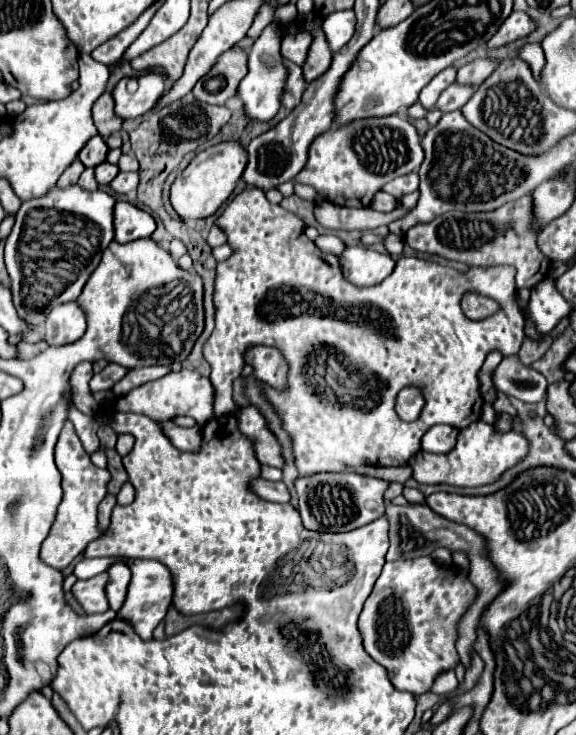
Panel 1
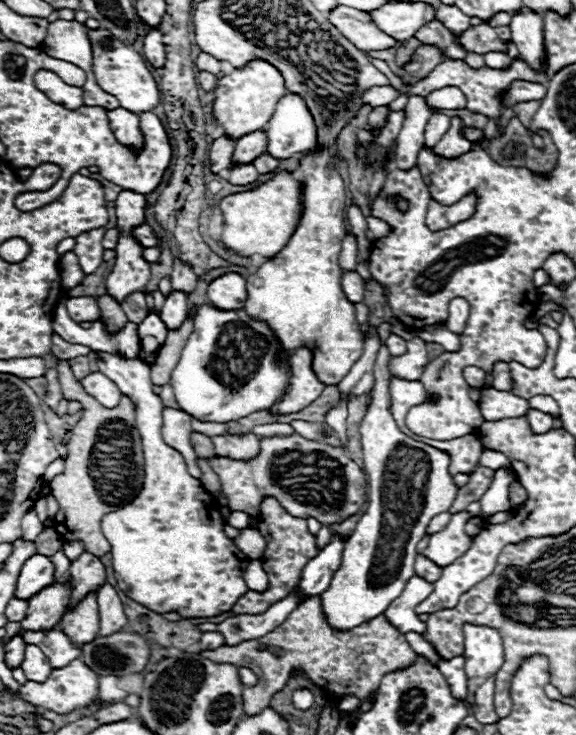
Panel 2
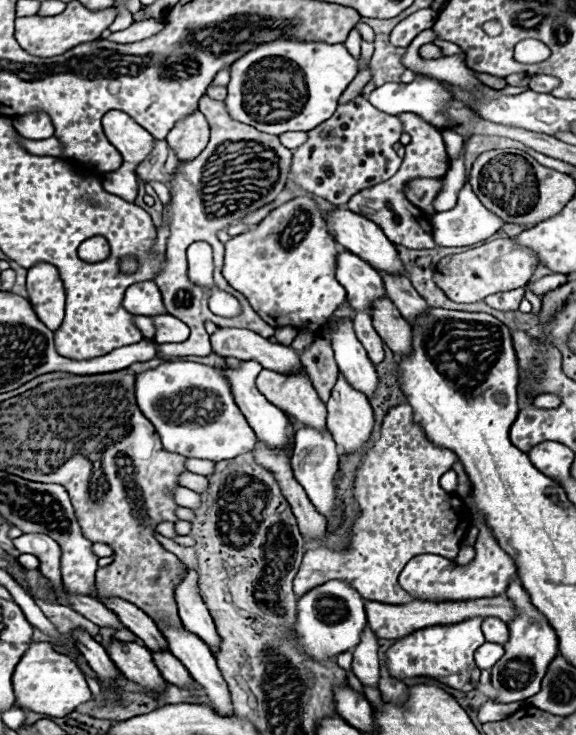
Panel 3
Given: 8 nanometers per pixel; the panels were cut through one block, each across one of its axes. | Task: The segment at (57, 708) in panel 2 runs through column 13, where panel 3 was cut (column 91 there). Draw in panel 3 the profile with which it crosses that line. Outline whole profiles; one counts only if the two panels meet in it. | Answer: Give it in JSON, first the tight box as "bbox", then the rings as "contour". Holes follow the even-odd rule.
{"bbox":[12,642,92,718],"contour":[[[32,642],[32,646],[24,652],[24,656],[14,668],[12,688],[18,708],[46,714],[52,718],[64,718],[66,714],[74,712],[76,706],[92,698],[92,692],[76,662],[56,652],[50,642]]]}

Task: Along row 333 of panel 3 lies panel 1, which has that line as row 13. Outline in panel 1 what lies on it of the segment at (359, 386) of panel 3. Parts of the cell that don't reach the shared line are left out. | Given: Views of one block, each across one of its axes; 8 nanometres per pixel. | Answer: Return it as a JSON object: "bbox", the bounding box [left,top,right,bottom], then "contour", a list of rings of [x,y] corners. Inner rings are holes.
{"bbox":[322,10,356,52],"contour":[[[352,10],[332,12],[330,16],[324,18],[322,30],[326,34],[326,40],[332,52],[338,52],[354,36],[354,24],[356,24],[356,18]]]}

